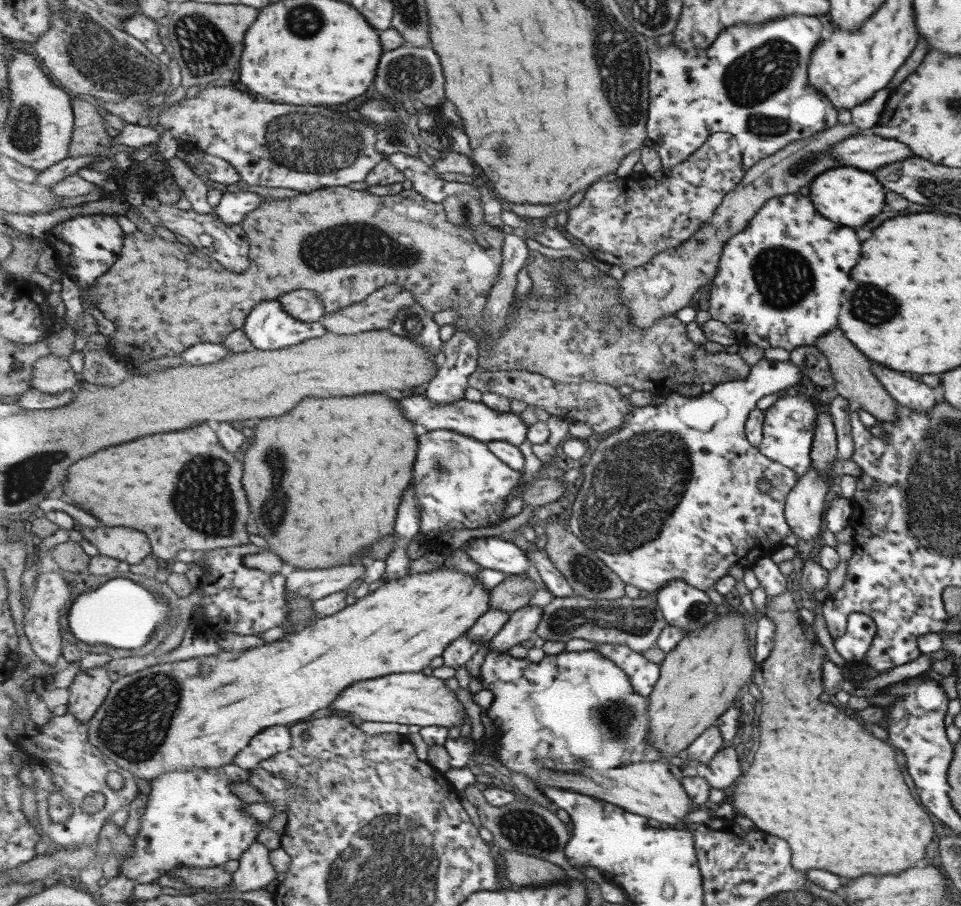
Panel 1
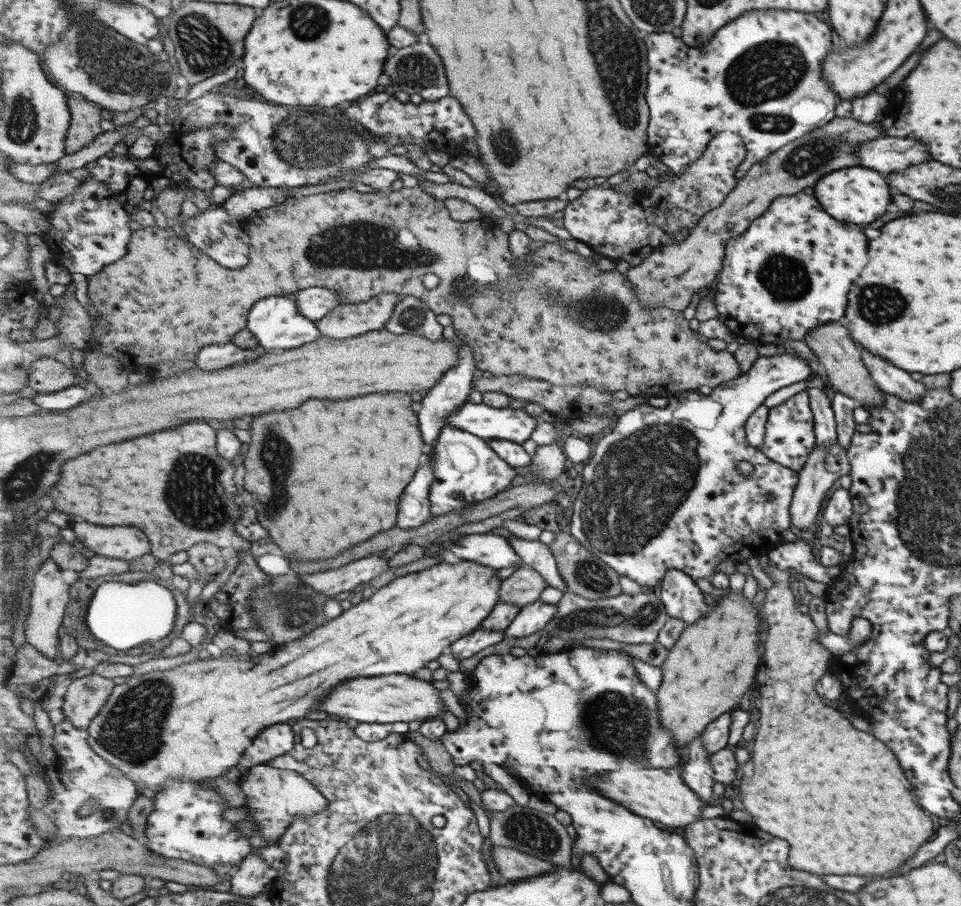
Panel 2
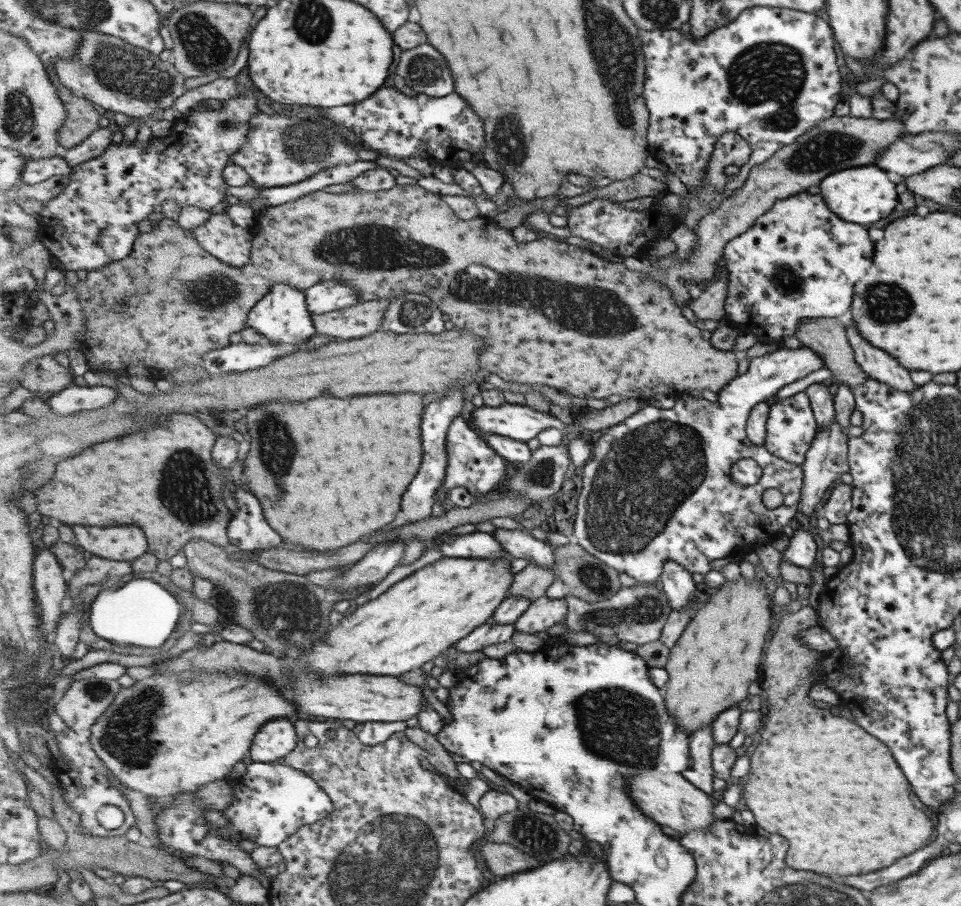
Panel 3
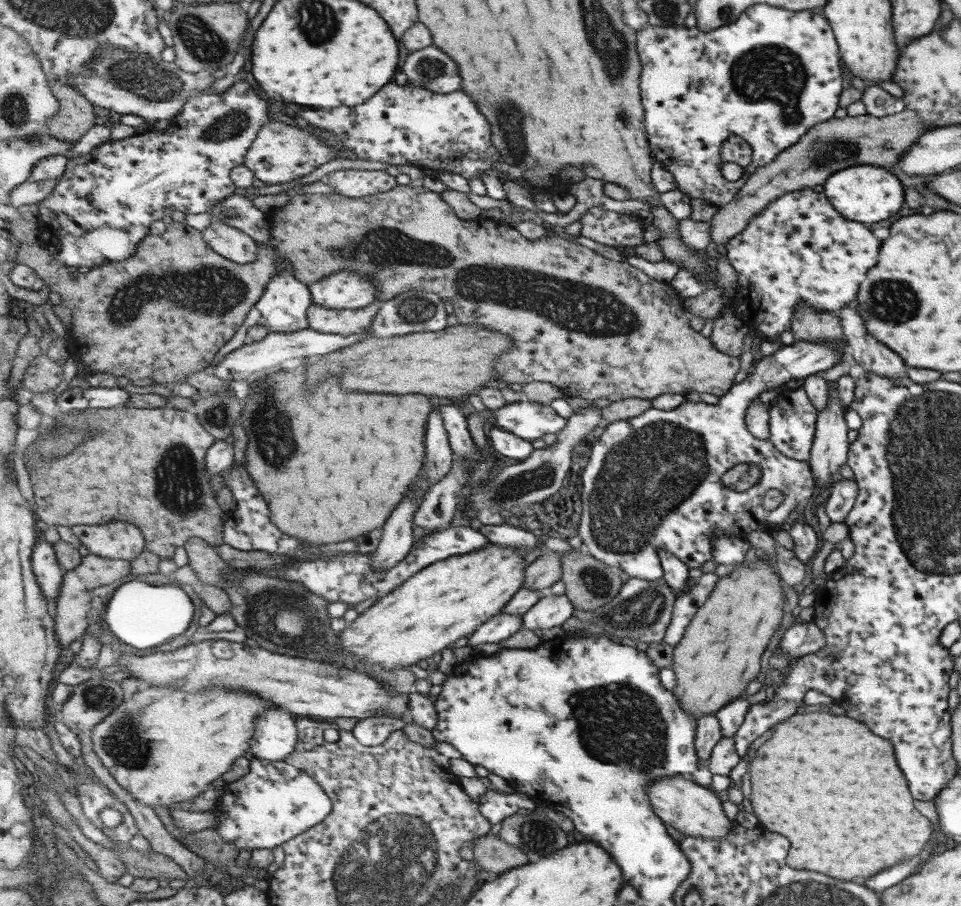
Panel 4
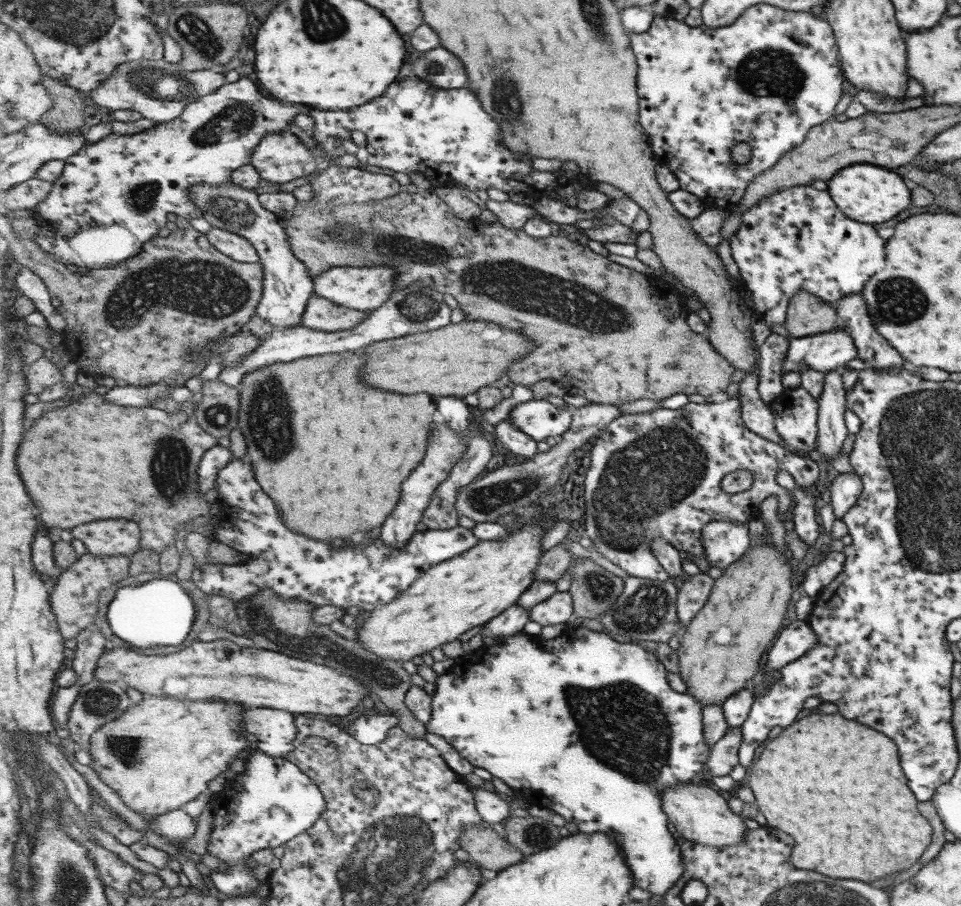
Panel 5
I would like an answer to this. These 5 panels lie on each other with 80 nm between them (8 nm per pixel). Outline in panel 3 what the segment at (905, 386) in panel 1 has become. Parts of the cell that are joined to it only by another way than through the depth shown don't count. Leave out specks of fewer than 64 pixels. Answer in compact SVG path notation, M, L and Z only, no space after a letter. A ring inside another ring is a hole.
M849 320L847 328L844 330L855 362L867 377L888 384L891 388L896 388L901 392L910 393L916 387L909 380L907 370L901 368L897 364L897 360L893 360L889 354L881 352L879 348L873 348L869 342L865 342L865 339L855 330L853 320Z

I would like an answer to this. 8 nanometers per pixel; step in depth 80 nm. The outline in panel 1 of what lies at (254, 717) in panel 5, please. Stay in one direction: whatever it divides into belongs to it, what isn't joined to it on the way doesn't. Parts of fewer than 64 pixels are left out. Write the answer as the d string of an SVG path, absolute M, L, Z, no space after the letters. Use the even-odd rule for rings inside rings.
M273 726L252 738L250 745L241 751L234 763L245 770L256 769L259 764L292 747L290 726Z

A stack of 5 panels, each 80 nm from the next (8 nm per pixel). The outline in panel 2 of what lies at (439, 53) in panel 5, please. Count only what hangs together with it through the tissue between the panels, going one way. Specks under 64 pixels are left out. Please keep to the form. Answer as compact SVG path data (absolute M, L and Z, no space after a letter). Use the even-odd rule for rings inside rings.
M415 44L397 50L397 54L389 58L389 68L385 68L385 74L395 80L405 93L419 94L423 100L434 101L450 95L449 80L447 80L443 60L431 44Z

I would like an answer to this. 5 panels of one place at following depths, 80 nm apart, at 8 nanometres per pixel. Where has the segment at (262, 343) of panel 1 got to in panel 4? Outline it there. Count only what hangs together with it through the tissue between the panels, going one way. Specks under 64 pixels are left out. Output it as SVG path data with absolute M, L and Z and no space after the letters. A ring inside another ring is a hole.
M281 262L280 268L282 268L282 271L279 271L269 281L261 300L249 313L245 326L249 328L265 326L265 328L269 328L269 332L279 332L279 334L295 334L295 332L301 332L301 330L309 330L311 327L309 327L308 310L314 303L312 290L308 284L296 277L287 262Z

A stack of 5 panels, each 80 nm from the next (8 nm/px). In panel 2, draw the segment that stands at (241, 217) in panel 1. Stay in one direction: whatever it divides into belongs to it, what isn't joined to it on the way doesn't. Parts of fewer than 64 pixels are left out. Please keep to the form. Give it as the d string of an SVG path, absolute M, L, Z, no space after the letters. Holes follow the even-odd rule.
M251 187L250 189L241 190L241 192L234 192L224 204L225 212L233 218L248 219L255 212L263 208L273 207L281 203L285 203L289 196L291 189L289 188L264 188Z

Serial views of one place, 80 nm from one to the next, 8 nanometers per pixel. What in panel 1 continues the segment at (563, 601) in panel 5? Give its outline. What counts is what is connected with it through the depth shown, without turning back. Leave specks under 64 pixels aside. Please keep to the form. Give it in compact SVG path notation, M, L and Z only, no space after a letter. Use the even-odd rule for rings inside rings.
M529 606L521 608L511 614L510 621L505 628L489 643L491 648L499 652L508 652L509 648L529 640L536 633L543 620L544 608L541 606Z

